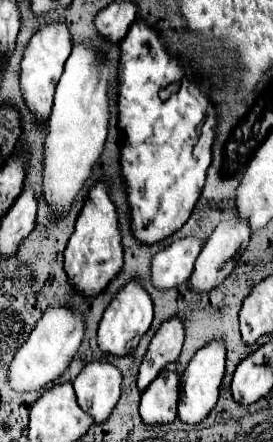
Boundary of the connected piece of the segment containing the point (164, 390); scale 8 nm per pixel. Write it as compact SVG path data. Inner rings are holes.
M162 369L160 377L142 391L140 415L144 423L170 423L176 419L176 405L180 397L180 375Z

